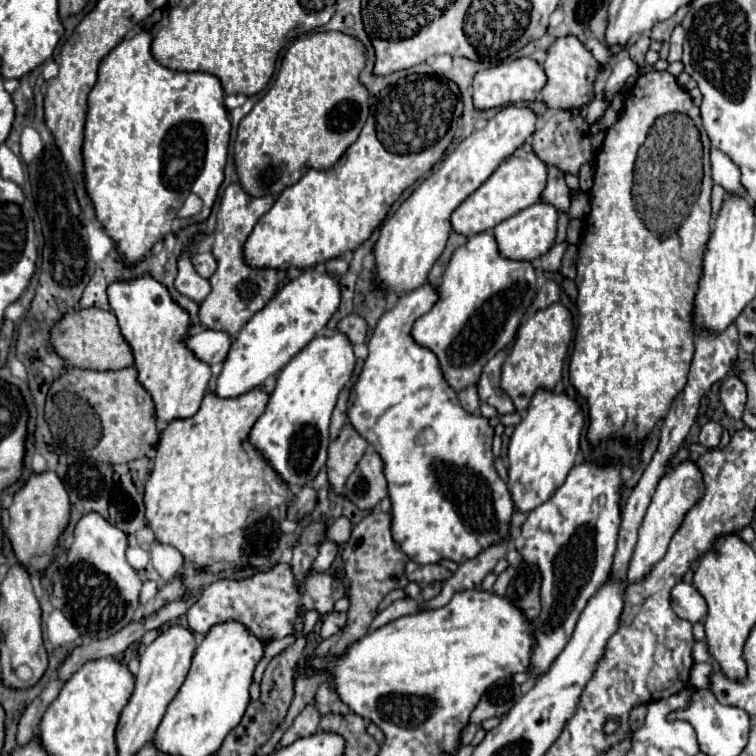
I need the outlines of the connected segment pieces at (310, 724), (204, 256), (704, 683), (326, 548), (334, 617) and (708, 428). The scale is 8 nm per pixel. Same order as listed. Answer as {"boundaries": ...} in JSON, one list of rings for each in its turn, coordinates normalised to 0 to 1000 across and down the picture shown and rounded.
{"boundaries":[[[[407,931],[397,947],[389,952],[389,958],[381,963],[381,968],[376,968],[370,987],[384,987],[386,981],[392,981],[394,976],[402,974],[413,974],[421,968],[421,958],[423,958],[423,944],[418,942],[415,931]]],[[[265,333],[254,341],[254,349],[259,354],[259,360],[267,365],[267,368],[278,368],[286,357],[286,344],[280,339],[280,333]]],[[[931,876],[931,878],[918,878],[915,889],[913,889],[913,905],[918,910],[937,910],[937,894],[942,889],[942,878]]],[[[429,717],[429,720],[423,720],[421,735],[418,735],[415,746],[413,746],[415,757],[431,757],[431,754],[437,751],[437,746],[442,743],[444,733],[447,733],[447,722],[444,722],[442,717]]],[[[437,810],[426,823],[426,844],[437,844],[458,825],[458,810]]],[[[950,558],[931,561],[926,569],[926,590],[947,593],[952,587],[952,574],[955,574],[955,563]]]]}

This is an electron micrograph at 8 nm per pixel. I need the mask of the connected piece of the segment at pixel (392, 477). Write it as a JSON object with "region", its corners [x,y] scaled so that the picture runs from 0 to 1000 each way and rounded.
{"region":[[[556,378],[553,384],[532,389],[521,407],[505,415],[487,452],[487,474],[463,516],[458,550],[466,566],[492,587],[508,611],[508,630],[519,661],[519,709],[537,735],[553,746],[574,746],[582,741],[611,746],[675,709],[680,667],[669,638],[653,622],[653,569],[646,556],[624,550],[608,537],[603,519],[585,500],[579,474],[566,460],[553,458],[542,444],[550,421],[563,415],[574,399],[577,384],[571,378]]]}

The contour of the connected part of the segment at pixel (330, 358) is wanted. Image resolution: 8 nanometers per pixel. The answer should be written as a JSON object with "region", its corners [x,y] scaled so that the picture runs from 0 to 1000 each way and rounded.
{"region":[[[447,439],[437,447],[418,444],[368,495],[365,513],[357,521],[349,548],[333,563],[328,585],[347,598],[349,608],[384,646],[410,643],[429,616],[437,587],[437,550],[450,516],[466,497],[468,479],[463,450]]]}

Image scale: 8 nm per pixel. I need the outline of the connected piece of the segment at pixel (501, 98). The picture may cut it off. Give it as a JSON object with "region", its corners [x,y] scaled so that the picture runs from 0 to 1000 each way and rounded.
{"region":[[[683,77],[677,82],[664,82],[627,101],[627,140],[630,146],[648,146],[685,135],[706,135],[714,127],[720,111],[722,111],[722,98],[709,79]]]}

